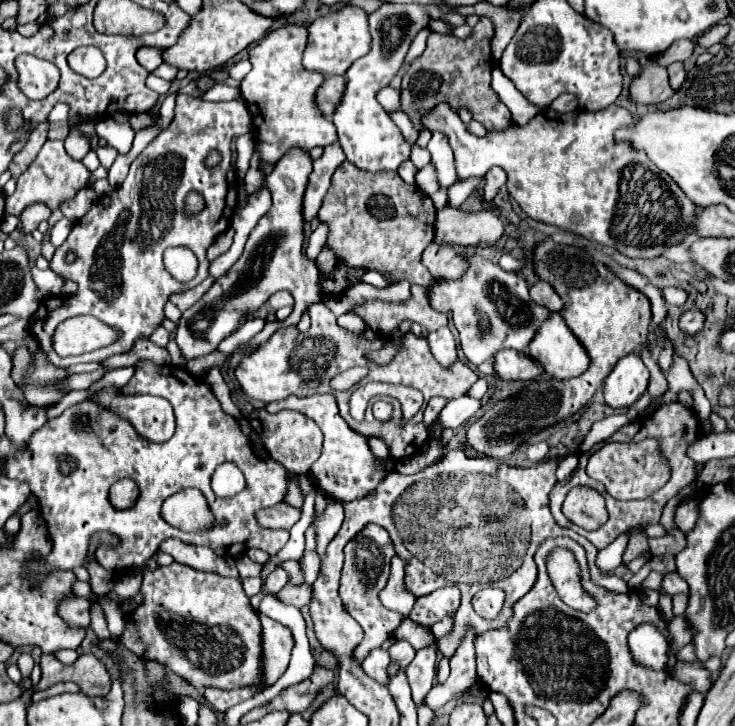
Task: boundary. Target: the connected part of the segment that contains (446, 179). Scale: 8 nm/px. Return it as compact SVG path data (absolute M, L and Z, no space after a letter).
M432 132L432 140L428 142L428 152L432 156L430 164L436 168L440 188L450 188L458 176L454 170L454 154L448 144L448 138L440 136L440 132Z

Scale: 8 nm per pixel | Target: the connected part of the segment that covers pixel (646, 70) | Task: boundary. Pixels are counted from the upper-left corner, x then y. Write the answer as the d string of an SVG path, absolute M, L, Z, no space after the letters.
M648 62L640 68L640 74L630 82L630 102L634 104L660 104L668 100L674 90L668 84L668 72L658 62Z

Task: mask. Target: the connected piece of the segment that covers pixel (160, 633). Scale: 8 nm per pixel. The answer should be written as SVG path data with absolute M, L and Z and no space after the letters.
M172 562L170 566L158 566L154 572L146 570L140 590L144 600L136 610L126 614L126 626L118 640L126 650L164 664L194 688L268 688L264 686L262 672L262 624L258 612L250 606L250 598L244 594L240 578L224 578L214 572L200 572L186 564Z

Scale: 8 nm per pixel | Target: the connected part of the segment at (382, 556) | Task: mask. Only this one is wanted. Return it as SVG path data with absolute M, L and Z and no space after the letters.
M366 524L356 534L356 538L352 538L346 544L344 554L346 554L346 562L344 562L342 576L340 576L340 598L342 598L348 614L354 612L352 616L364 628L364 640L360 642L360 646L354 652L354 656L358 660L364 660L368 656L368 652L374 648L380 648L404 620L402 614L384 608L382 602L378 600L378 592L386 586L388 576L390 576L390 558L394 556L394 546L384 528L380 528L376 524Z

